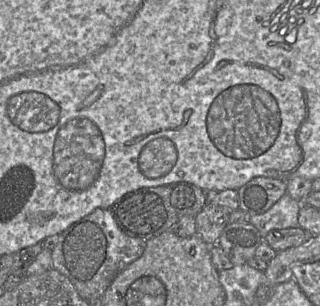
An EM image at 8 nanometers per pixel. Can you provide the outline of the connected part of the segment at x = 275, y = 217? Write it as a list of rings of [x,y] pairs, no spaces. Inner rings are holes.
[[[286,193],[265,213],[251,216],[250,223],[255,226],[264,239],[272,230],[297,227],[301,205],[302,202],[293,199]]]

